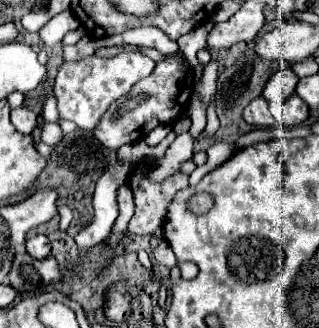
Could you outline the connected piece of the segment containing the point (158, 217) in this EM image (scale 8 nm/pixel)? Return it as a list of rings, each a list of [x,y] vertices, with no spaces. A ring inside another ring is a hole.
[[[138,163],[130,175],[130,187],[134,191],[136,213],[128,223],[128,231],[136,235],[152,235],[164,223],[174,195],[188,187],[188,175],[176,173],[164,183],[152,183],[148,179],[148,167]]]

